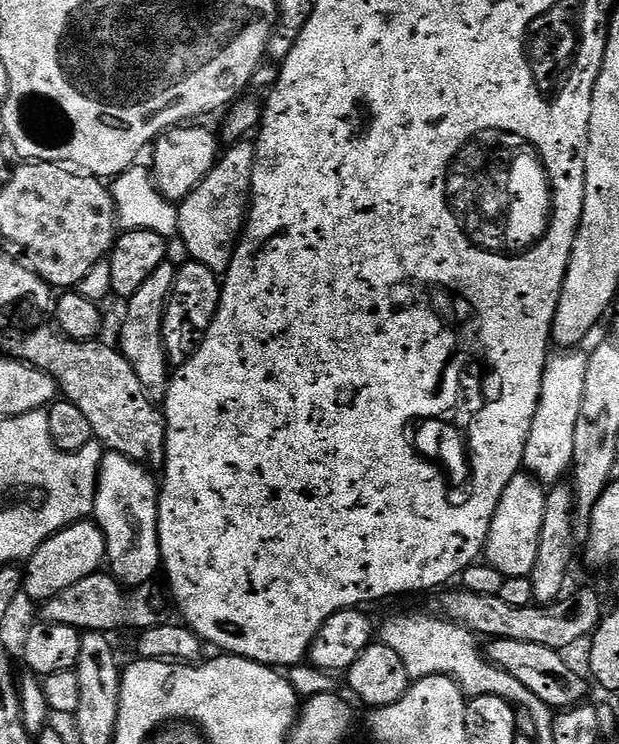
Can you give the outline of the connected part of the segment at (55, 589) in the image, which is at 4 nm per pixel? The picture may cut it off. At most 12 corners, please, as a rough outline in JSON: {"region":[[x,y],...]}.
{"region":[[91,519],[54,533],[23,569],[37,602],[101,571],[107,554]]}

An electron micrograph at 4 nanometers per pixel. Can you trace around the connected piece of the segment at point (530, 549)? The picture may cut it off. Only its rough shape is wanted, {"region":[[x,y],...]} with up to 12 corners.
{"region":[[527,474],[502,490],[486,560],[531,577],[546,492]]}

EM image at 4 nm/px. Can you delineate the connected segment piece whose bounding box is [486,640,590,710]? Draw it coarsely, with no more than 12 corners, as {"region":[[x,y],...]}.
{"region":[[492,640],[487,659],[553,710],[585,703],[590,684],[563,651]]}

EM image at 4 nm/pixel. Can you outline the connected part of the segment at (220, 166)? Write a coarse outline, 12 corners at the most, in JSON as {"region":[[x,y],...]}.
{"region":[[256,146],[219,157],[178,204],[191,259],[228,271],[250,211]]}

